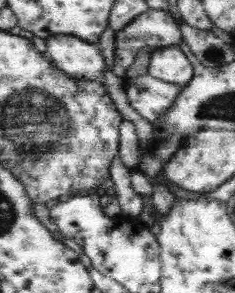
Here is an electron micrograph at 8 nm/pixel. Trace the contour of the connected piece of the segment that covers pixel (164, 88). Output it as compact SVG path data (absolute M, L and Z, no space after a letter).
M146 73L132 78L128 84L124 82L124 88L131 107L154 126L174 106L183 86Z

